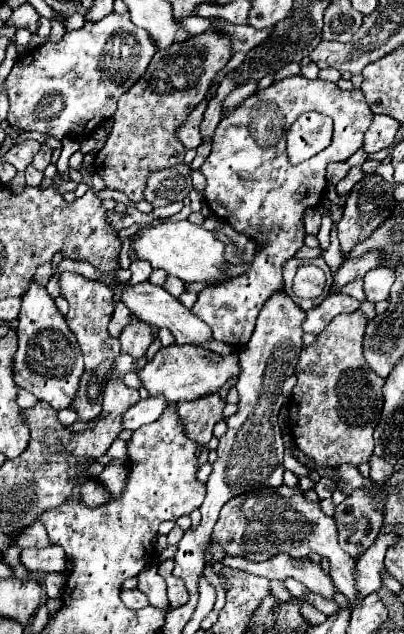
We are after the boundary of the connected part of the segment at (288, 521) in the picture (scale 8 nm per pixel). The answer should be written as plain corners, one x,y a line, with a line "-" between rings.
277,487
277,489
261,489
251,491
245,495
237,495
229,499
219,519
213,527
211,541
217,541
227,557
243,557
253,563
267,561
277,553
289,553
291,557
305,557
305,553
319,553
321,557
327,555
331,563
331,579
335,587
353,603
359,605
361,599
357,597
353,567
355,561
339,547
337,543
337,527
335,519
325,515
319,503
313,503
305,497
305,493
297,487

